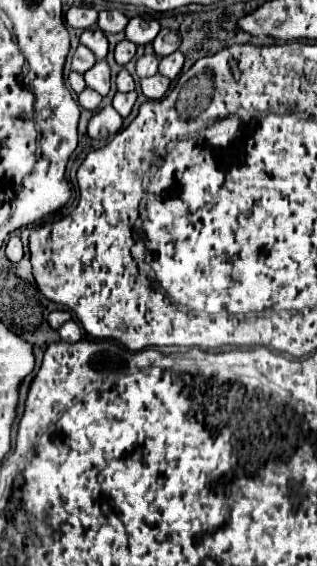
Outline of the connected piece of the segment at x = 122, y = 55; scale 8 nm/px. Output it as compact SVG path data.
M124 39L124 41L120 41L120 43L116 45L116 49L114 49L114 59L116 59L118 65L126 65L126 63L134 57L134 53L136 53L136 45L134 45L132 41Z

